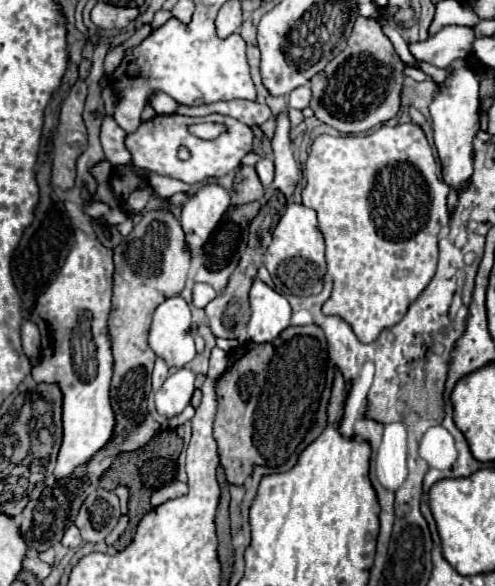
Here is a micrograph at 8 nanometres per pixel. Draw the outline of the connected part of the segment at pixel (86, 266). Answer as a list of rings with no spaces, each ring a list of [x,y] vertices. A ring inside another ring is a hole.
[[[78,233],[76,245],[70,251],[60,275],[48,289],[38,297],[36,307],[28,313],[42,333],[42,361],[32,369],[32,377],[38,383],[58,383],[64,395],[62,423],[64,423],[64,441],[58,453],[58,461],[54,469],[56,481],[70,479],[74,469],[86,465],[112,437],[116,417],[110,405],[110,379],[112,379],[112,353],[110,353],[110,337],[106,331],[106,321],[110,315],[110,291],[112,291],[112,249],[108,249],[98,239],[92,239],[84,233]]]

